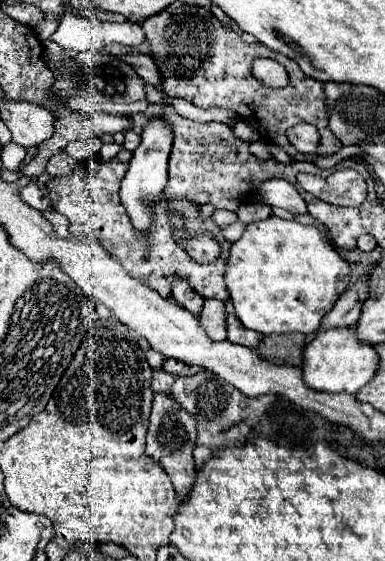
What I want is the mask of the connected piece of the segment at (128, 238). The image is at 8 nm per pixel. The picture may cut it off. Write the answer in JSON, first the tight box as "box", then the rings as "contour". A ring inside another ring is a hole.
{"box":[46,157,230,301],"contour":[[[90,157],[86,161],[80,161],[70,175],[52,177],[46,183],[54,211],[58,207],[58,213],[62,213],[70,221],[68,231],[72,233],[72,237],[80,235],[80,233],[88,233],[88,235],[96,237],[122,263],[122,267],[126,267],[126,271],[130,271],[130,275],[136,275],[136,279],[150,283],[150,287],[154,287],[162,297],[170,295],[170,287],[176,279],[186,279],[190,283],[190,287],[204,299],[228,301],[224,273],[226,273],[230,241],[226,241],[224,235],[220,235],[218,243],[220,243],[222,251],[220,251],[220,257],[216,263],[210,263],[210,265],[196,263],[194,259],[190,259],[190,255],[186,255],[186,251],[182,251],[182,247],[178,247],[178,243],[174,243],[174,239],[170,235],[168,215],[166,215],[168,205],[160,207],[158,203],[154,203],[154,209],[152,209],[154,223],[146,229],[146,233],[134,229],[130,223],[130,217],[126,215],[126,207],[122,207],[122,201],[118,195],[120,181],[127,170],[128,164],[121,163],[118,159],[110,159],[110,161],[102,163],[98,157]]]}

